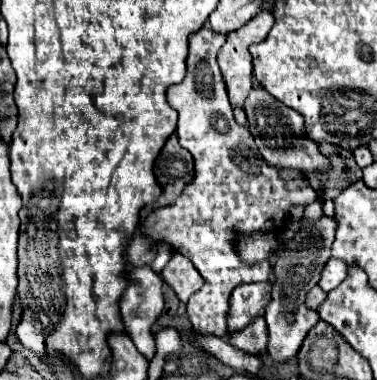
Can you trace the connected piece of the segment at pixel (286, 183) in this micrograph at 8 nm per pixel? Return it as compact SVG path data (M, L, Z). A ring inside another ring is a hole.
M207 25L191 35L189 57L187 57L187 77L181 83L169 87L167 101L179 113L177 137L181 147L185 147L195 159L195 177L189 185L185 185L183 195L179 195L175 203L151 211L139 227L141 235L157 243L169 243L173 251L179 251L185 257L189 257L195 269L205 277L203 289L191 295L187 303L187 317L195 331L199 331L201 335L217 335L217 337L227 335L225 319L229 311L231 291L241 283L265 281L271 273L269 261L263 261L257 265L243 265L235 253L235 235L231 233L233 231L243 231L243 233L279 231L281 227L285 227L285 215L293 205L301 205L301 203L309 205L317 199L315 189L309 185L305 177L299 177L299 173L287 173L287 169L275 169L273 165L267 165L267 161L259 157L259 149L255 149L255 141L249 129L239 125L233 119L225 81L217 65L217 53L223 43L225 43L225 37L213 33L211 29L207 29Z

